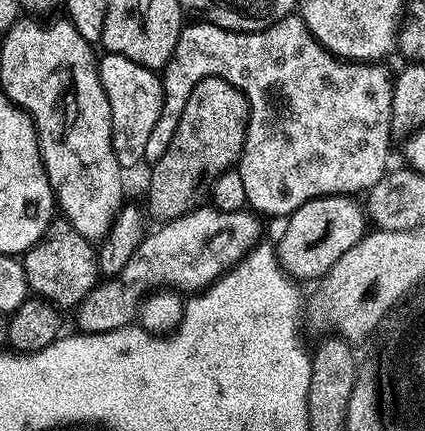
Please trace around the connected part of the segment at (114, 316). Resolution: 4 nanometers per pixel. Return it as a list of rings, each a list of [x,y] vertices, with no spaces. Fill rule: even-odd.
[[[202,205],[196,211],[162,224],[155,233],[146,234],[132,254],[119,276],[121,289],[111,289],[107,284],[110,282],[100,282],[77,305],[76,328],[82,334],[94,335],[130,326],[138,314],[142,295],[149,288],[166,285],[193,293],[208,287],[257,245],[261,237],[260,222],[262,220],[249,209],[219,211],[212,205]]]

